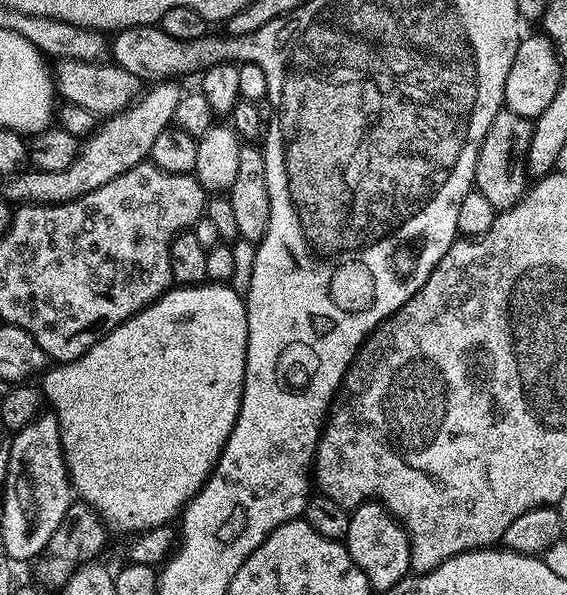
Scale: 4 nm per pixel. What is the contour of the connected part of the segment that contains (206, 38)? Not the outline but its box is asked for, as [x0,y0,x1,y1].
[111,26,233,82]

